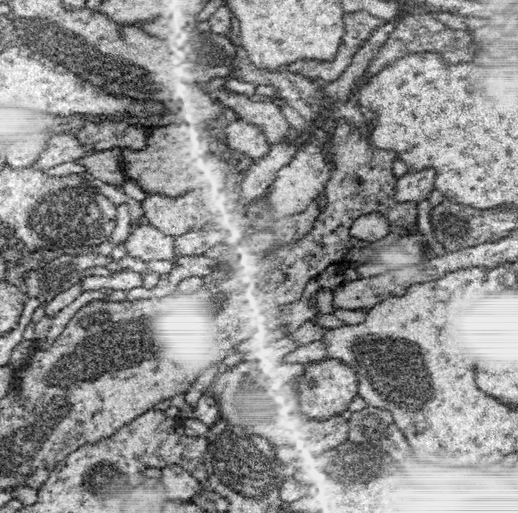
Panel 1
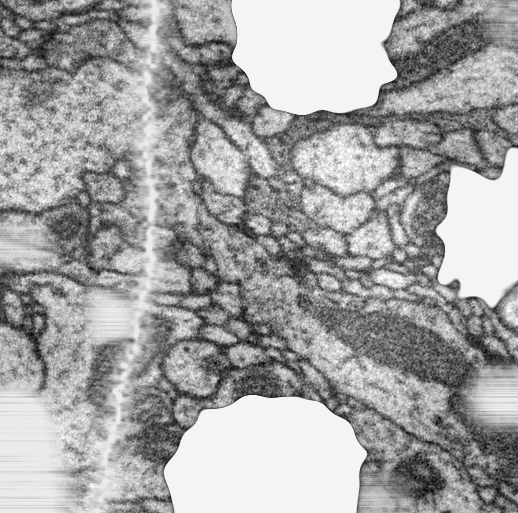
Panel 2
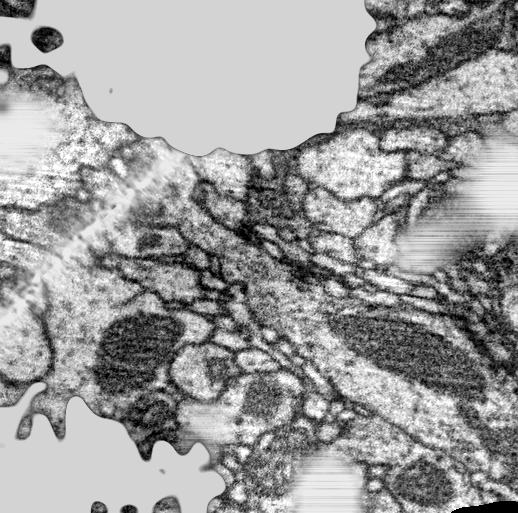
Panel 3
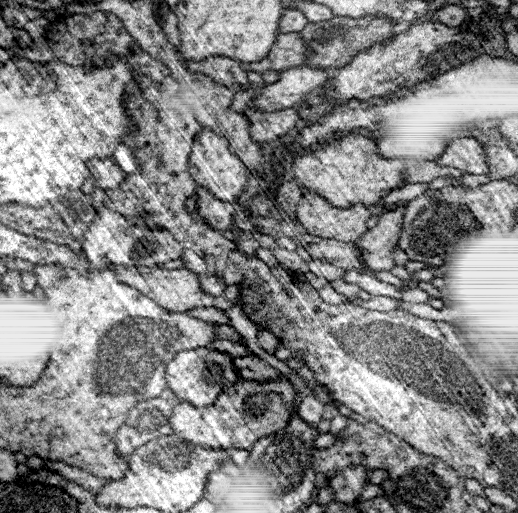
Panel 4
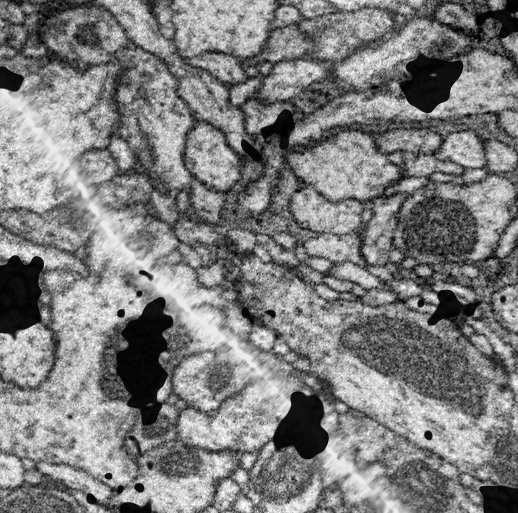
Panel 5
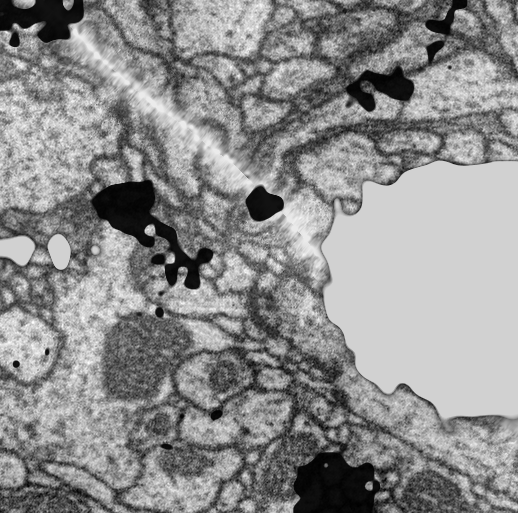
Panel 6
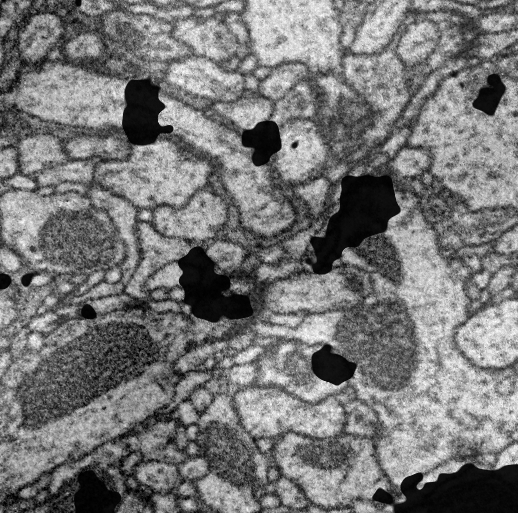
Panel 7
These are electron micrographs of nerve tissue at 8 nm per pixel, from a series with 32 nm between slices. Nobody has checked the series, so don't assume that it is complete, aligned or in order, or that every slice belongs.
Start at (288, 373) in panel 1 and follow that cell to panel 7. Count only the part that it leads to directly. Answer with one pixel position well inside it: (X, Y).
(241, 376)

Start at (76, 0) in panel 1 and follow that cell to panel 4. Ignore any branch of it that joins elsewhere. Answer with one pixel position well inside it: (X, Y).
(451, 14)

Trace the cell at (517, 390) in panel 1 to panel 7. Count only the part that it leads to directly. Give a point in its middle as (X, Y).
(496, 337)

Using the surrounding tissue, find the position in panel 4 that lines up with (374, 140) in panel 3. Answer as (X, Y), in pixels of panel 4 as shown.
(369, 146)

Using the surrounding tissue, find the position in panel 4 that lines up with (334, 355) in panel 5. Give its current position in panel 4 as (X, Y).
(339, 361)

